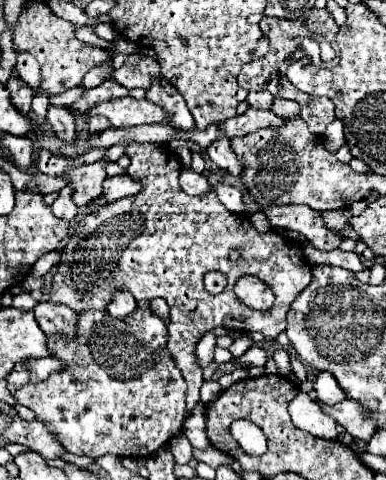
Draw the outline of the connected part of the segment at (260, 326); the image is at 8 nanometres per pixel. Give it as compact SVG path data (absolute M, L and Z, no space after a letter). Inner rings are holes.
M130 142L124 154L130 156L126 174L138 180L142 190L132 198L106 204L96 214L80 220L74 236L68 238L64 260L54 270L48 300L82 312L106 310L116 288L134 292L138 308L148 308L154 298L164 298L170 306L168 350L188 384L186 404L192 410L200 400L200 386L204 382L202 368L196 362L198 340L218 326L238 332L262 332L266 338L276 338L286 328L286 314L294 298L310 284L312 270L296 240L276 230L258 234L246 214L226 210L214 192L188 196L178 182L184 166L170 148ZM232 250L238 252L236 262L228 258ZM212 270L228 278L228 286L220 294L210 294L204 288L204 274ZM246 274L258 276L270 286L276 298L270 310L254 310L236 298L234 284Z

